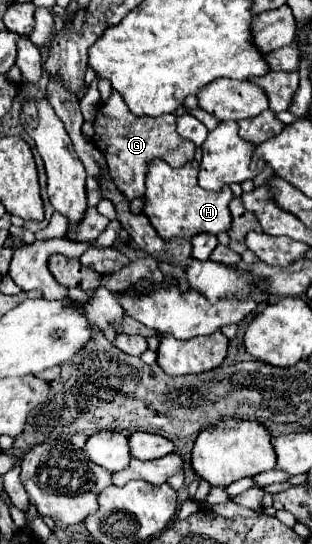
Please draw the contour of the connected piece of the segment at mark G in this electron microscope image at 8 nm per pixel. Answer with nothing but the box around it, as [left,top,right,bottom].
[93,91,196,201]

